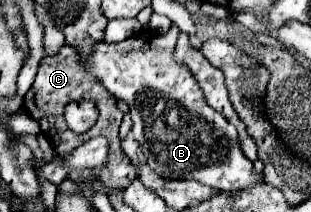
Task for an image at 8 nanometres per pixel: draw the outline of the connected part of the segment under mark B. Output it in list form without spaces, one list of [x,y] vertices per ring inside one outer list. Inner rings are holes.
[[[172,24],[166,35],[158,35],[154,31],[138,33],[122,43],[102,43],[98,41],[92,45],[92,53],[84,57],[78,53],[78,61],[84,67],[86,73],[94,75],[112,97],[118,101],[124,101],[130,107],[132,115],[132,133],[136,141],[142,145],[144,157],[148,165],[160,173],[166,179],[194,179],[202,185],[214,187],[218,191],[238,191],[244,187],[250,187],[254,183],[262,181],[262,175],[254,173],[252,161],[248,161],[238,145],[238,133],[236,127],[230,125],[222,113],[214,111],[206,105],[206,99],[202,95],[202,89],[194,81],[188,67],[174,61],[172,51],[176,47],[180,29]]]

